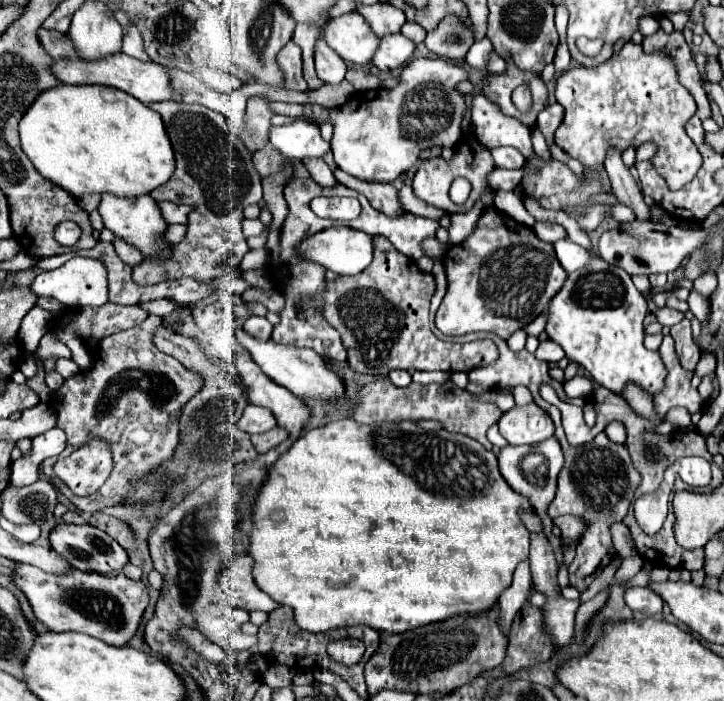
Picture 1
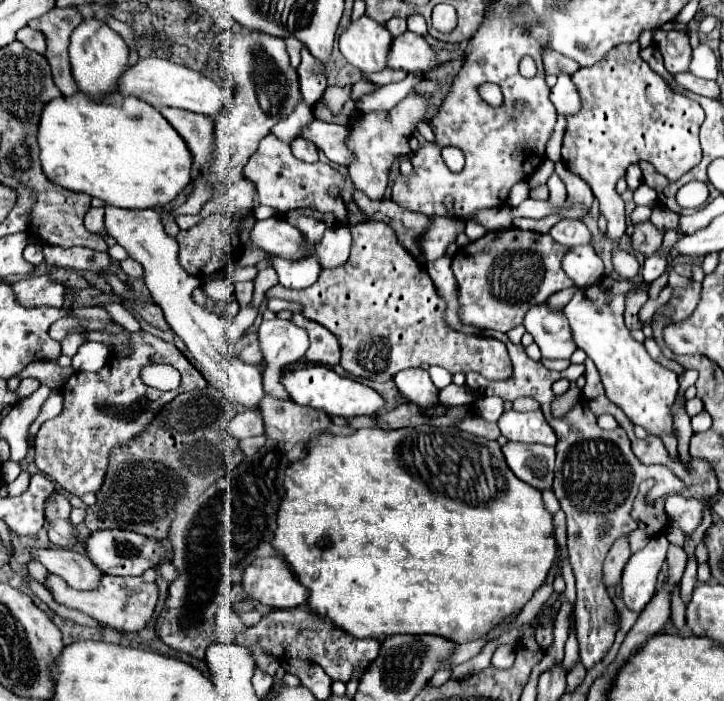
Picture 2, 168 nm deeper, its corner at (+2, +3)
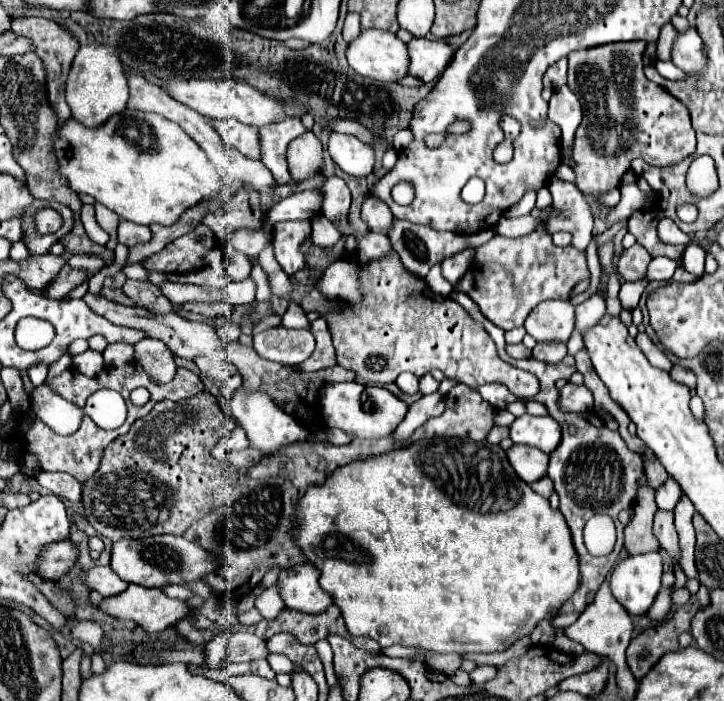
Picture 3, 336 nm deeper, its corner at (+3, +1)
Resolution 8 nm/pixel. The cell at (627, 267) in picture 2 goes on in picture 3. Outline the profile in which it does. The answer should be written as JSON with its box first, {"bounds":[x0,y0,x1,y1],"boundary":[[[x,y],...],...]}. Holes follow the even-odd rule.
{"bounds":[568,43,696,195],"boundary":[[[608,43],[592,47],[588,51],[576,51],[568,57],[568,87],[574,91],[574,95],[578,95],[584,111],[584,119],[576,131],[572,147],[572,159],[576,163],[574,175],[576,187],[586,195],[602,195],[618,189],[624,173],[630,169],[630,163],[636,157],[644,157],[644,161],[654,167],[672,167],[678,165],[680,159],[696,153],[696,137],[690,123],[690,111],[682,101],[668,95],[668,91],[656,83],[648,81],[642,63],[644,49],[646,43]]]}

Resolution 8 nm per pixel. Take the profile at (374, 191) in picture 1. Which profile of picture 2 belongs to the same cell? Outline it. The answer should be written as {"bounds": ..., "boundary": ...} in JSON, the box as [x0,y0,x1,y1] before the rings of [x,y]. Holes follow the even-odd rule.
{"bounds":[353,191,429,261],"boundary":[[[355,191],[353,197],[355,197],[355,203],[363,209],[363,213],[369,219],[373,219],[373,221],[377,219],[377,221],[393,227],[401,245],[405,245],[405,249],[417,261],[421,259],[421,253],[417,253],[417,237],[421,237],[421,229],[425,229],[425,225],[429,225],[429,217],[425,217],[421,213],[407,211],[407,209],[399,207],[397,203],[393,203],[391,199],[371,201],[361,191]]]}

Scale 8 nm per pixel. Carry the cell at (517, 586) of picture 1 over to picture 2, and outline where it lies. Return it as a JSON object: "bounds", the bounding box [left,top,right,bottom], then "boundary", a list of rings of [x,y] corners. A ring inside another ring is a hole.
{"bounds":[491,645,515,669],"boundary":[[[499,645],[497,651],[493,653],[491,665],[495,665],[495,669],[511,669],[515,661],[515,649],[511,645]]]}

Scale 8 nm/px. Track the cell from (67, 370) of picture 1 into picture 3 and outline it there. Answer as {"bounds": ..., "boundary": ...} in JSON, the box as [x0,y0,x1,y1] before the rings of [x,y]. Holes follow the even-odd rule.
{"bounds":[72,349,104,377],"boundary":[[[88,349],[88,351],[80,353],[80,355],[76,355],[76,357],[72,359],[72,365],[74,365],[82,375],[86,375],[86,377],[96,377],[96,375],[102,371],[102,367],[104,367],[102,353]]]}

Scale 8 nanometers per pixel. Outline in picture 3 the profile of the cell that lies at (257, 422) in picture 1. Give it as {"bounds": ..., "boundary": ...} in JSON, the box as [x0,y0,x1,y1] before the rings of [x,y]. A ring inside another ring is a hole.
{"bounds":[228,427,250,451],"boundary":[[[234,427],[234,431],[228,435],[228,447],[232,447],[232,451],[240,451],[240,449],[246,449],[250,443],[248,443],[248,437],[244,435],[244,429],[240,427]]]}

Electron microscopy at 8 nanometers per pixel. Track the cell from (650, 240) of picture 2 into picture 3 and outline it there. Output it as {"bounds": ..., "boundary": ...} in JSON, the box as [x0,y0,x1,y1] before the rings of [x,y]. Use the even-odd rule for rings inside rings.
{"bounds":[616,243,652,281],"boundary":[[[636,243],[630,249],[624,249],[616,271],[626,281],[638,281],[638,279],[646,277],[646,267],[648,267],[650,259],[652,259],[650,253],[642,245]]]}

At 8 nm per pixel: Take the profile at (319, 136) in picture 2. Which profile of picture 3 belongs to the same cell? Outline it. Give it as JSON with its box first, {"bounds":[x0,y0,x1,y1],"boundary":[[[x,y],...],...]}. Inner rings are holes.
{"bounds":[328,133,374,177],"boundary":[[[330,133],[328,137],[328,153],[332,161],[348,175],[366,177],[374,167],[374,151],[370,145],[362,143],[354,135]]]}

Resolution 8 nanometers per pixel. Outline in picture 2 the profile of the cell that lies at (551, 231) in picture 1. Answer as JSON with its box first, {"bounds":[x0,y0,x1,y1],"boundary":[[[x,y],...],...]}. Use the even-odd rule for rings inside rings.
{"bounds":[549,219,593,247],"boundary":[[[563,219],[557,225],[551,227],[549,235],[567,247],[577,247],[577,245],[593,245],[591,233],[585,227],[583,221],[571,221],[571,219]]]}

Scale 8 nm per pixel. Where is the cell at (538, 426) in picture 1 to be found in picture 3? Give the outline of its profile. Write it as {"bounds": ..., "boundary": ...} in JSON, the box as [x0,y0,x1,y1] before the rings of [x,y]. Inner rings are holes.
{"bounds":[510,415,560,453],"boundary":[[[522,415],[510,425],[510,439],[514,443],[530,445],[540,451],[552,453],[560,443],[560,425],[554,419],[550,419],[550,415]]]}

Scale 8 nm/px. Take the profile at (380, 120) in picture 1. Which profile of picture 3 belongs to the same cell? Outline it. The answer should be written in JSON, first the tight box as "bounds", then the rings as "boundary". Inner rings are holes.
{"bounds":[362,195,392,233],"boundary":[[[368,195],[368,199],[364,199],[362,203],[362,219],[366,221],[368,229],[372,231],[380,231],[386,233],[388,231],[388,223],[392,223],[392,213],[388,209],[388,205],[372,195]]]}

